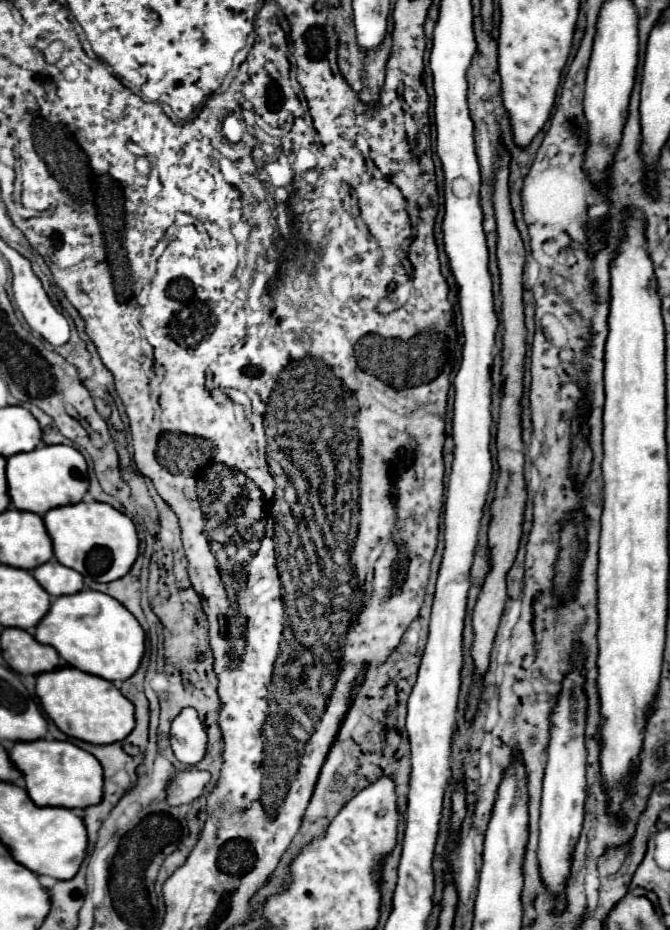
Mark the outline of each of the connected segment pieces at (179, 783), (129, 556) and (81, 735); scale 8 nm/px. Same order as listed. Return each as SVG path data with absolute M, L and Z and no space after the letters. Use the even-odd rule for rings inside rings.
M186 768L174 776L174 780L168 786L168 796L166 802L170 806L182 806L198 798L210 780L208 772L200 772L194 768Z
M78 502L58 506L44 514L44 524L52 538L56 560L94 582L112 582L126 576L138 556L138 534L134 522L110 504Z
M70 666L40 674L36 678L36 696L40 698L42 710L70 738L78 738L78 740L84 740L90 744L112 744L112 742L120 742L122 738L126 738L134 728L134 706L130 700L126 700L120 694L120 690L112 682L92 676L92 674L86 674L82 670L74 670Z

